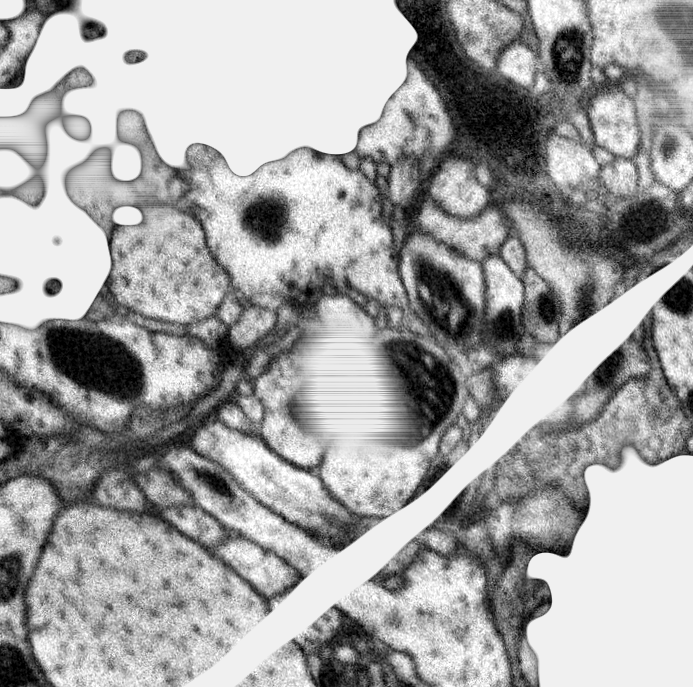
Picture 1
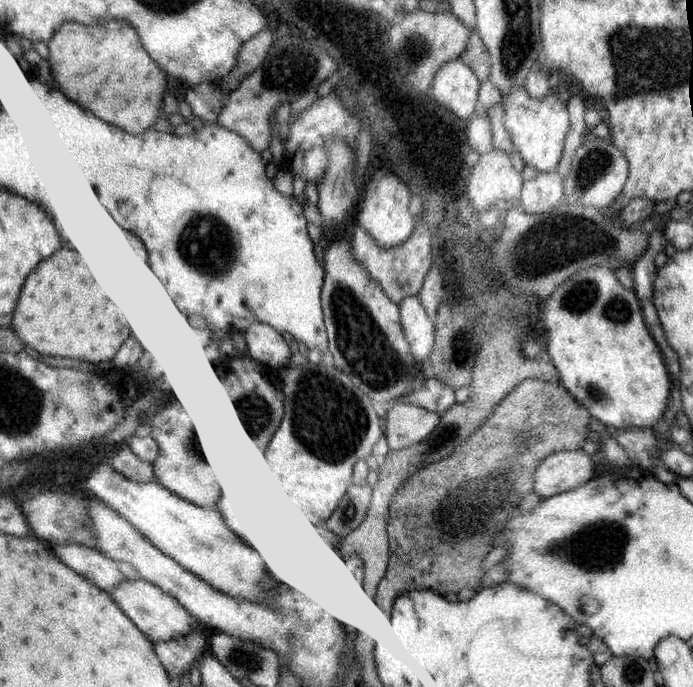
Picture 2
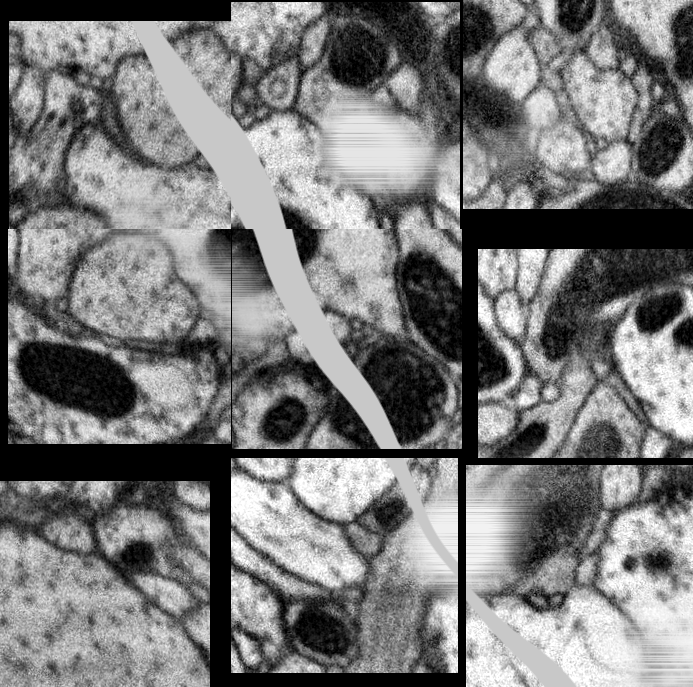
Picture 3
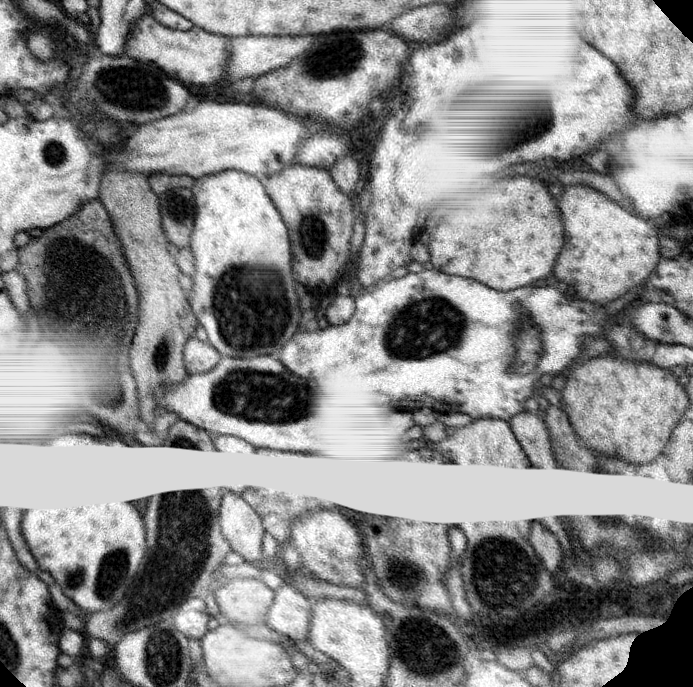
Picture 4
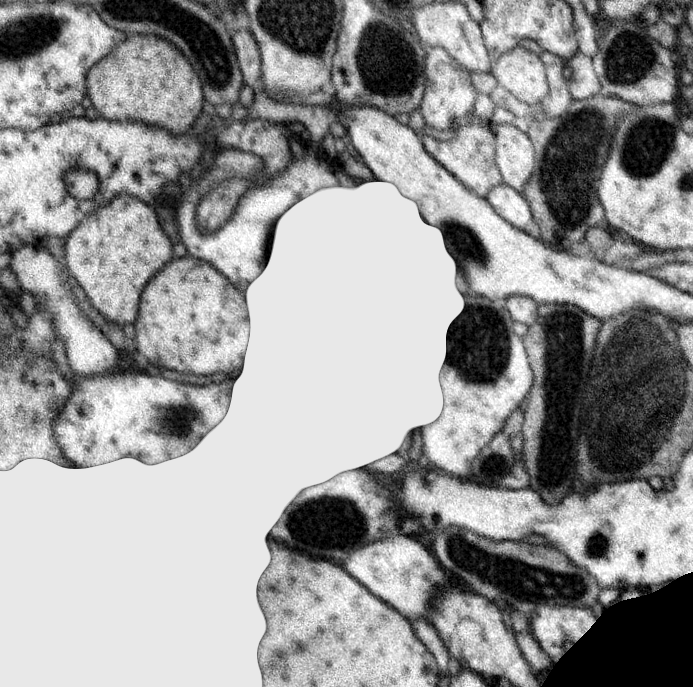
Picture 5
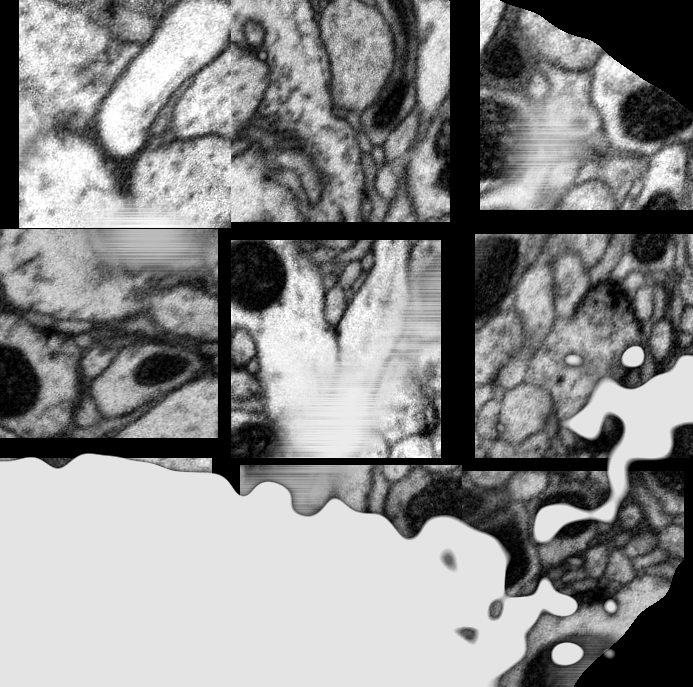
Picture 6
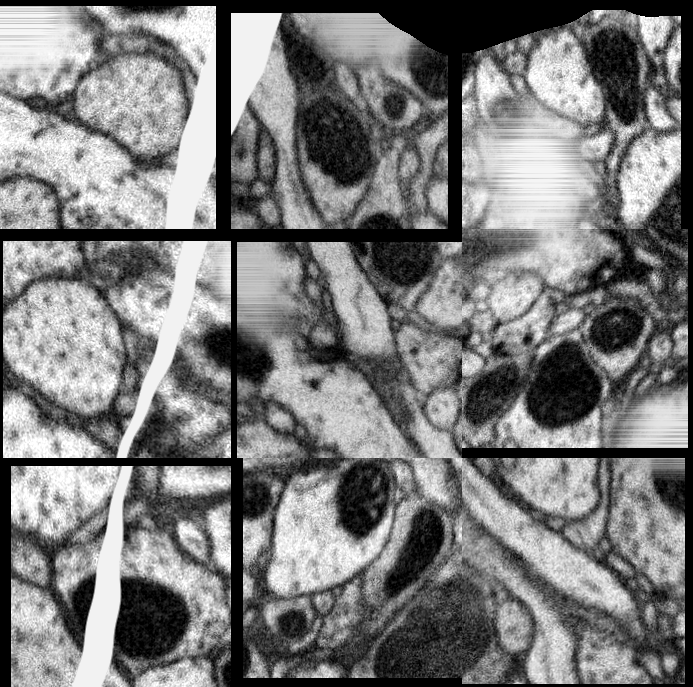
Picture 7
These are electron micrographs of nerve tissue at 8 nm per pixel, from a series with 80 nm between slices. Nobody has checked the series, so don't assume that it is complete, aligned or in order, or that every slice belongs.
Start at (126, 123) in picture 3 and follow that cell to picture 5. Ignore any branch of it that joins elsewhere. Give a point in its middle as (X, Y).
(148, 78)

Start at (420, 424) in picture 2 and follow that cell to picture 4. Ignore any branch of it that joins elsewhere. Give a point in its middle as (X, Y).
(198, 356)

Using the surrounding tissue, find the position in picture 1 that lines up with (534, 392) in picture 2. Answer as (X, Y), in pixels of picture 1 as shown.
(645, 389)

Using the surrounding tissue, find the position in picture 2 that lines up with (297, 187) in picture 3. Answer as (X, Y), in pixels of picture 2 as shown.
(232, 195)

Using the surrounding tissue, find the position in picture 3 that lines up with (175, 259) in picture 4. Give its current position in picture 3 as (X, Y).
(431, 475)

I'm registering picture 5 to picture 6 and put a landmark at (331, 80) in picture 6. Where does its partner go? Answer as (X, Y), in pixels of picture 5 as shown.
(163, 120)

